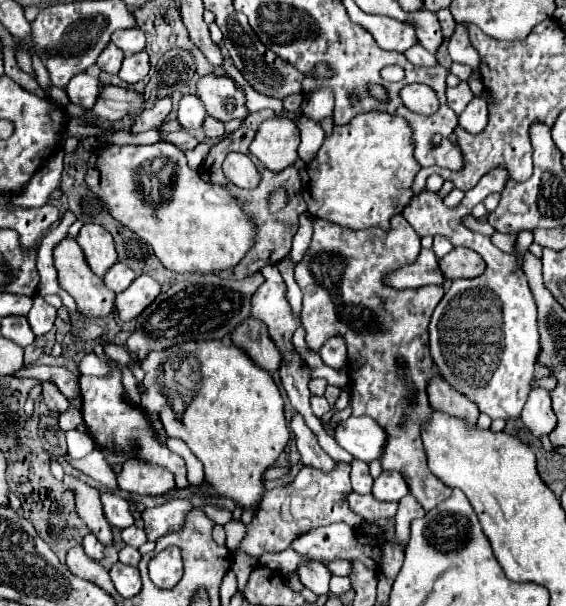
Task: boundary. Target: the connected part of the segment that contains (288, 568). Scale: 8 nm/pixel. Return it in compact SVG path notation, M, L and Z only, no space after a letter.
M288 548L288 550L278 552L278 554L262 554L258 560L262 566L268 566L270 570L276 570L280 574L288 574L288 572L294 572L298 562L306 560L306 558L302 558L298 552Z

